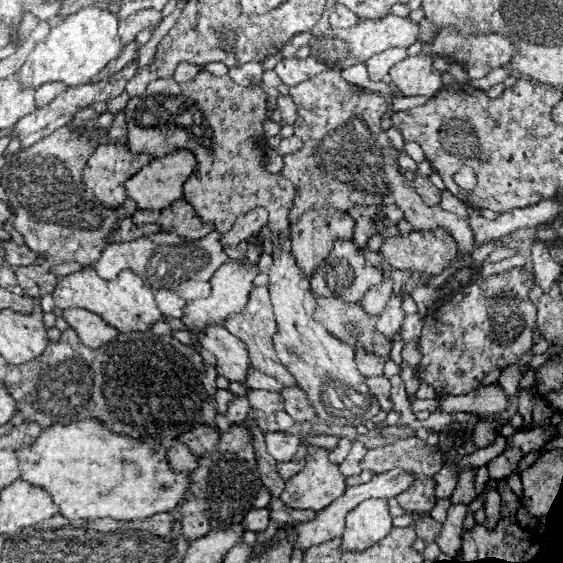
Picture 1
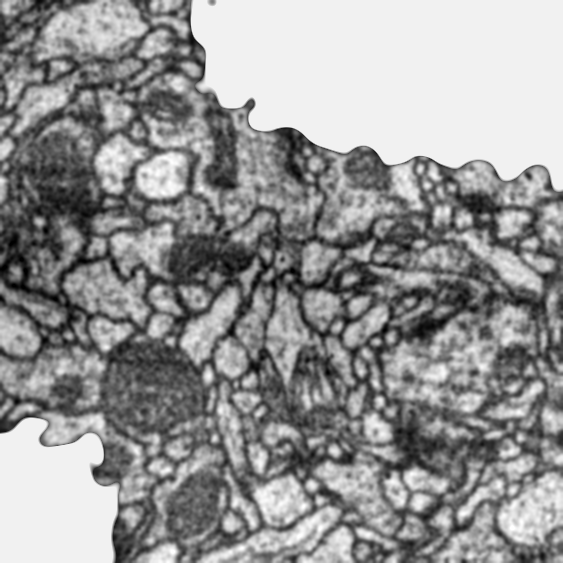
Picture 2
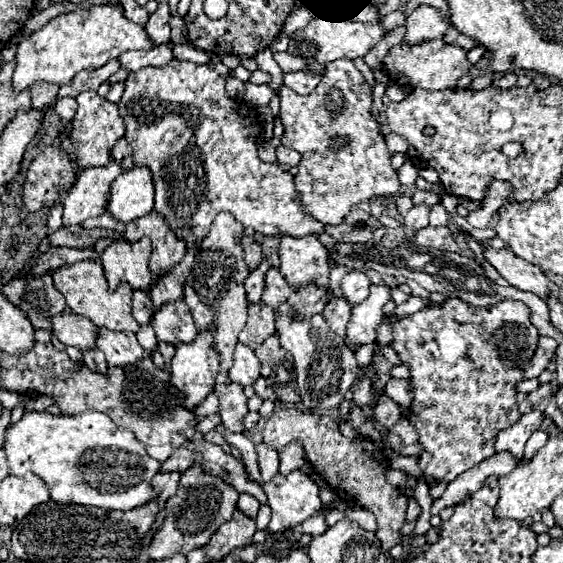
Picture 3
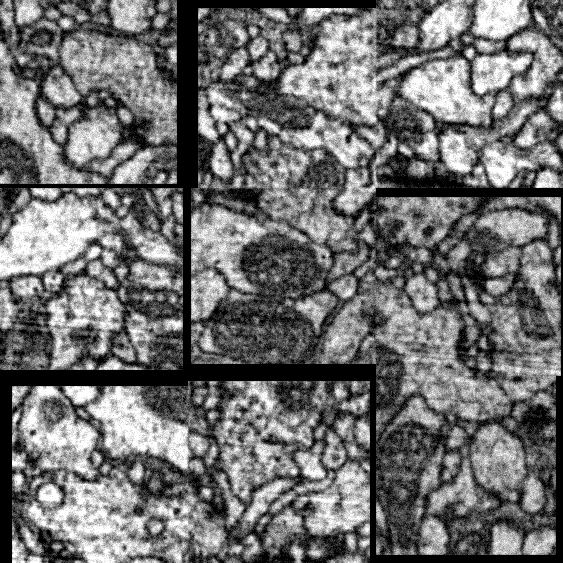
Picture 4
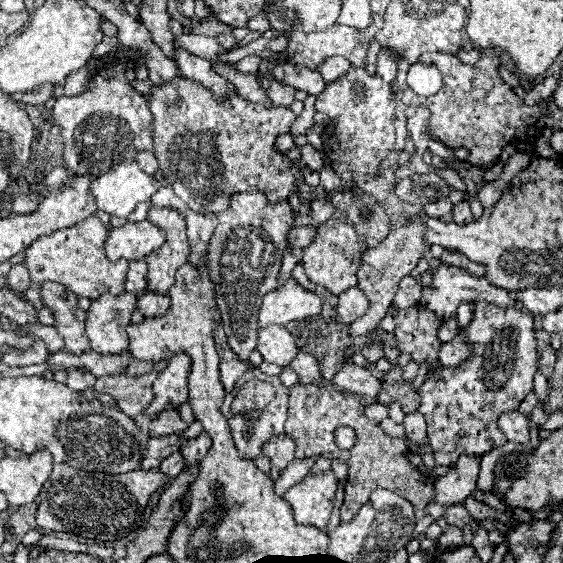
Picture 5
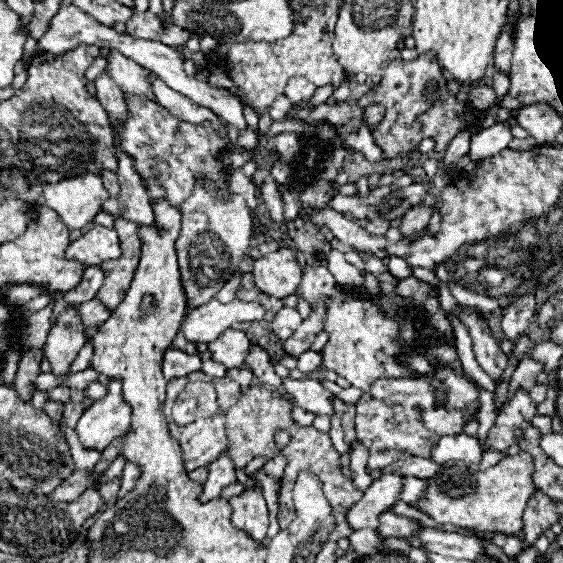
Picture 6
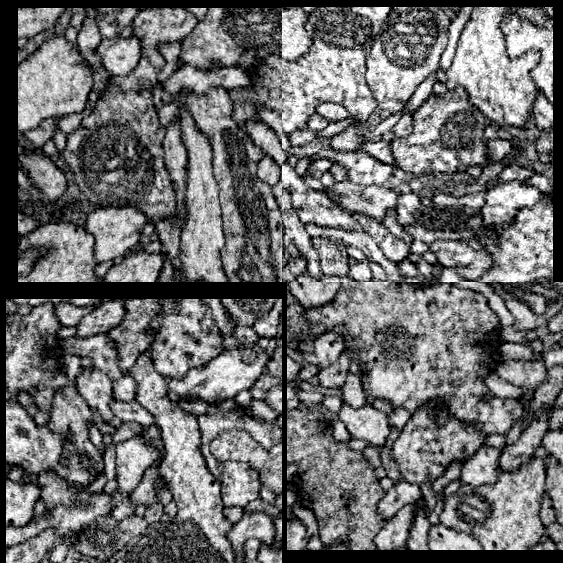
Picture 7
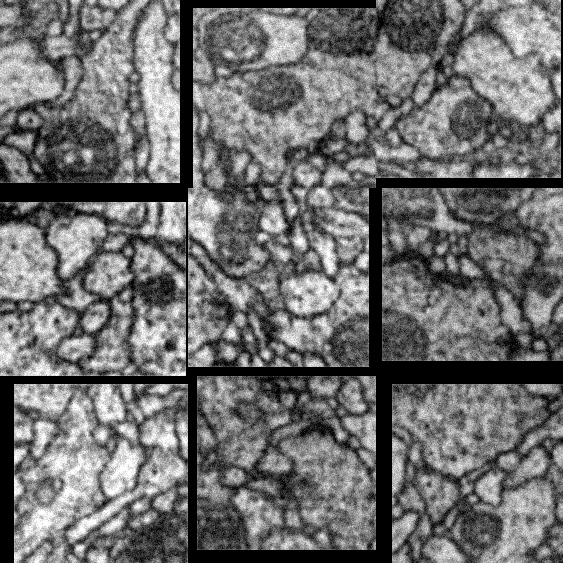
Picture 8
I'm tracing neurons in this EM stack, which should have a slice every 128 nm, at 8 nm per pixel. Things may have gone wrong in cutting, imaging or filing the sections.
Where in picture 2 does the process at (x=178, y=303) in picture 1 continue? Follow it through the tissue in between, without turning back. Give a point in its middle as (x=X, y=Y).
(x=161, y=297)

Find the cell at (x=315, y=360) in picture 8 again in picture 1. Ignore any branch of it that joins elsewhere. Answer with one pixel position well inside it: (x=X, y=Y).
(x=374, y=303)

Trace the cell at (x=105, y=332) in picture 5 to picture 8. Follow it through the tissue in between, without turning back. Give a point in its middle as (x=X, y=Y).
(x=110, y=409)

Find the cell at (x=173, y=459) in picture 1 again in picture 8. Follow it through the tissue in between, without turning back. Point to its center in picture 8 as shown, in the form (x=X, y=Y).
(x=164, y=505)

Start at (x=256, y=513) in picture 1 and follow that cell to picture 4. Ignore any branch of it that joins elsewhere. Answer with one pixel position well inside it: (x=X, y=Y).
(x=46, y=112)

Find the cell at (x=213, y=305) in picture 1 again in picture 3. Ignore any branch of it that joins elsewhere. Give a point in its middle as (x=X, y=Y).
(x=194, y=371)

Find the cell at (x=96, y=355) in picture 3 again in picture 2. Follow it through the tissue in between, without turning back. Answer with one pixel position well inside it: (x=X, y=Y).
(x=79, y=320)

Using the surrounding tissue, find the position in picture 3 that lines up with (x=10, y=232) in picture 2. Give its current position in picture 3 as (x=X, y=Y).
(x=12, y=250)

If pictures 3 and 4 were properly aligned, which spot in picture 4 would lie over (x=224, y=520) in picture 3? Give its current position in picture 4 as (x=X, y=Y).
(x=16, y=138)

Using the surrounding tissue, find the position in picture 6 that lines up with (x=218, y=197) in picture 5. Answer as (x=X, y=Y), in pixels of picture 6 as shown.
(x=179, y=206)

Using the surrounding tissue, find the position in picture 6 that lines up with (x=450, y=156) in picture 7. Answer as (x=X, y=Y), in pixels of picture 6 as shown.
(x=420, y=123)

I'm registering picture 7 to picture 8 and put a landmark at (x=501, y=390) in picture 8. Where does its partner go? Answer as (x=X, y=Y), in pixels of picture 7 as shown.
(x=488, y=365)

